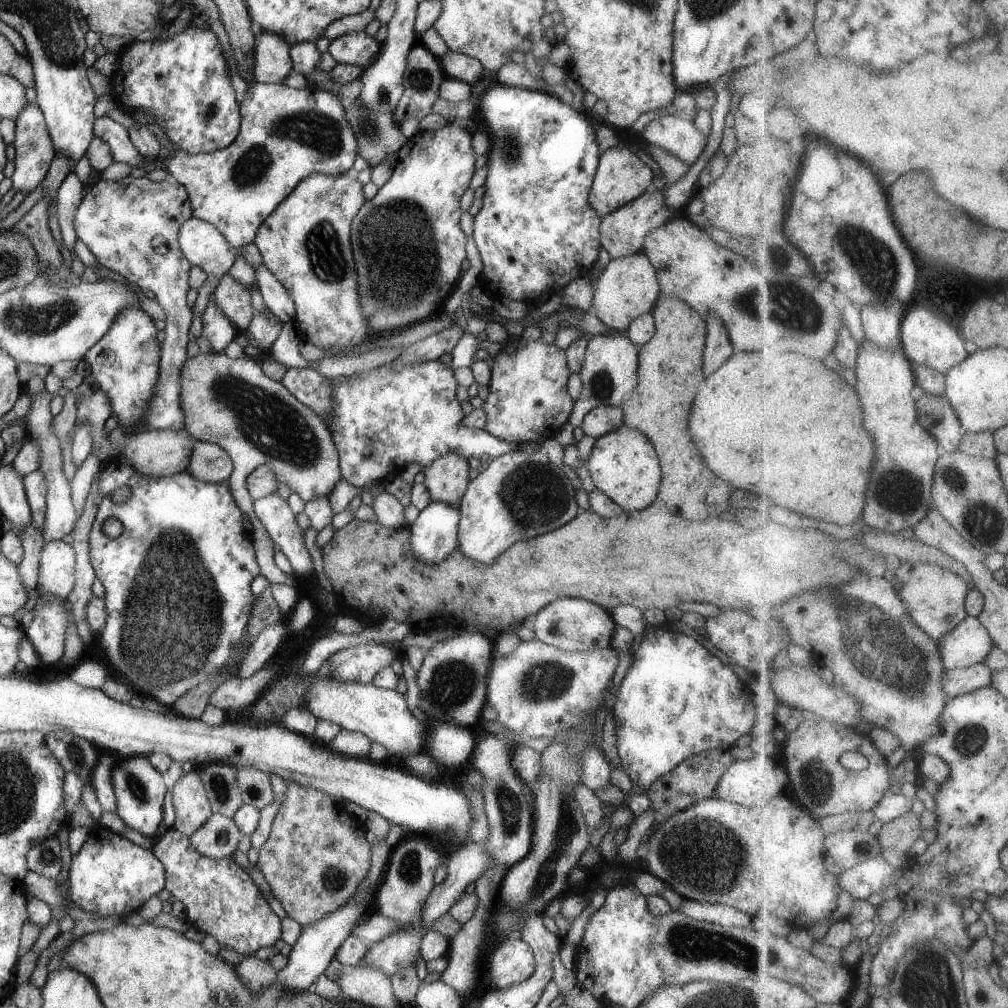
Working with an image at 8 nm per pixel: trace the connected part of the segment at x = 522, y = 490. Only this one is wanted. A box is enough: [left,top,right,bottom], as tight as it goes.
[458,450,578,564]

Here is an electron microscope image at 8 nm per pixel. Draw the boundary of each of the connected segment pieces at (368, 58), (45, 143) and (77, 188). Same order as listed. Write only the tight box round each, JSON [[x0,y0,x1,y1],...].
[[328,31,380,69],[11,102,56,197],[56,171,84,256]]

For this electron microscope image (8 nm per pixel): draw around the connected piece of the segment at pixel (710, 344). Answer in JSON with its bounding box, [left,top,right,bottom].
[703,314,733,377]

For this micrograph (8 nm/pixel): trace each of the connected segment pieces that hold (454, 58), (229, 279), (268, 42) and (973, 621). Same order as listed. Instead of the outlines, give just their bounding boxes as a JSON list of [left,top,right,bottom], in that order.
[[438,50,484,85],[213,273,255,333],[253,29,293,83],[939,615,997,671]]

